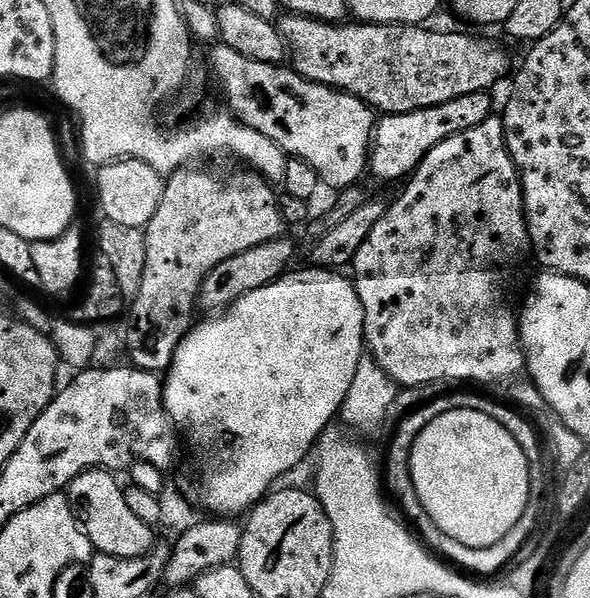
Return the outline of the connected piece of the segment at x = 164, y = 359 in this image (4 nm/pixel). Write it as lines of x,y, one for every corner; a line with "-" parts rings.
185,167
176,170
164,182
164,194
158,203
158,211
154,215
154,219
150,219
150,223
144,229
146,239
146,263
145,269
142,271
142,283
138,288
138,293
133,298
130,304
132,310
132,318
128,321
128,353
132,356
131,364
137,369
145,369
157,375
167,374
172,360
178,351
182,339
192,328
194,318
192,312
198,309
198,298
200,296
200,285
204,281
204,277
210,271
214,271
214,267
218,267
218,263
223,263
224,260
232,258
234,255
240,254
242,251
250,251
250,247
258,247
258,243
268,243
274,239
285,236
286,222
284,214
280,212
280,203
278,193
275,193
273,186
269,184
265,178
261,177
255,171
247,171
248,173
240,173
237,177
228,177
225,181
219,181
214,174
208,169
192,169
193,167

